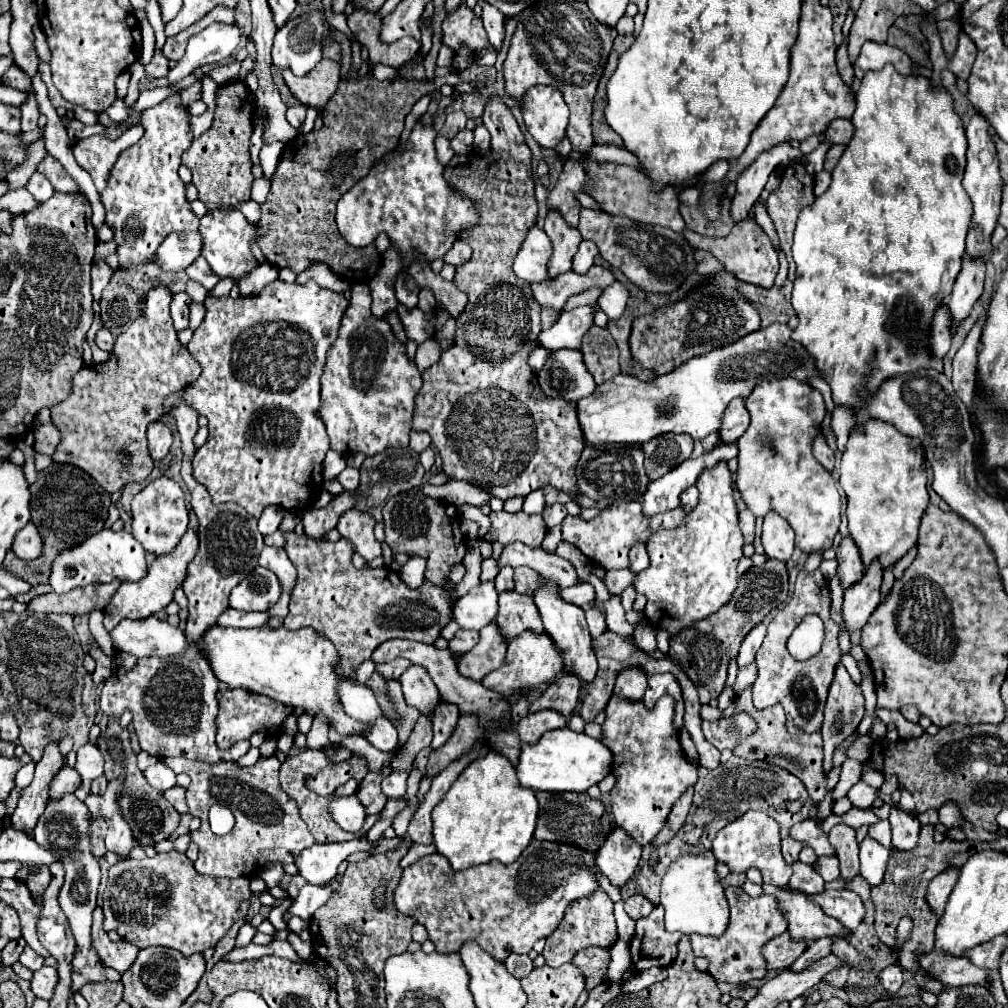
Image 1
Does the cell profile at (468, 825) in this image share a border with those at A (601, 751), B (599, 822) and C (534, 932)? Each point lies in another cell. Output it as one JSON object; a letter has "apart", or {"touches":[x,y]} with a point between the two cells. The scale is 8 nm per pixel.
{"A":{"touches":[518,781]},"B":{"touches":[537,815]},"C":{"touches":[483,863]}}

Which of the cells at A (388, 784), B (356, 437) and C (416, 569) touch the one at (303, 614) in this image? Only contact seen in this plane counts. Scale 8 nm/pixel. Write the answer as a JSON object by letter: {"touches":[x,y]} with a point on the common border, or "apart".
{"A":"apart","B":"apart","C":{"touches":[408,585]}}

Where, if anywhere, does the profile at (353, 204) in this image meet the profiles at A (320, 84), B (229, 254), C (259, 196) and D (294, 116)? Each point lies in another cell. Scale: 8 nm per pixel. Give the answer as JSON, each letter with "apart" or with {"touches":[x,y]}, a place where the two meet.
{"A":"apart","B":"apart","C":"apart","D":"apart"}

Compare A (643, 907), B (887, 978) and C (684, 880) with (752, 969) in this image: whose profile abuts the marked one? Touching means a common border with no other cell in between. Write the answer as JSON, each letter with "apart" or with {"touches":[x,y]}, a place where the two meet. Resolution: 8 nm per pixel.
{"A":"apart","B":"apart","C":{"touches":[727,921]}}

